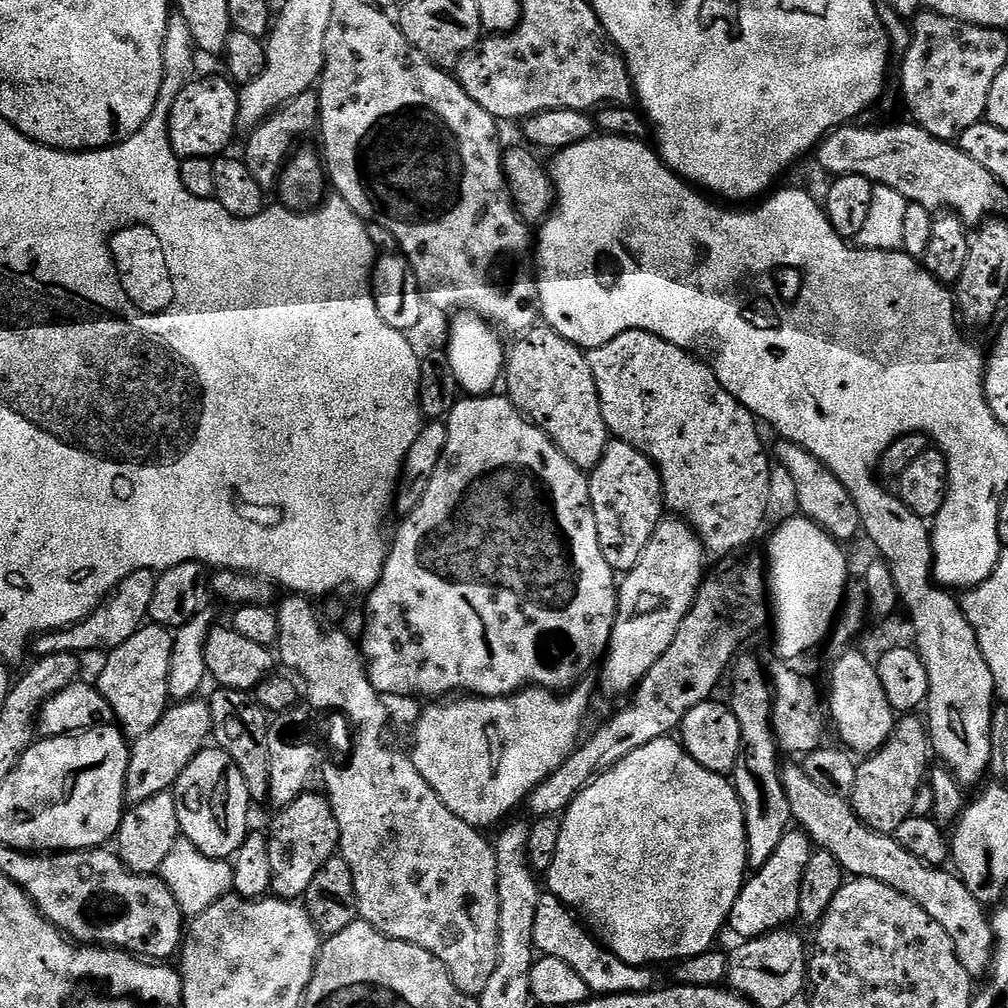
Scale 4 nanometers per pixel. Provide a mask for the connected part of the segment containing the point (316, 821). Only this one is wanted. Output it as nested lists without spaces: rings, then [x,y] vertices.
[[[305,790],[301,796],[294,798],[294,802],[279,809],[272,829],[266,832],[270,850],[271,895],[277,900],[303,901],[318,870],[322,870],[329,858],[340,850],[340,831],[332,804],[327,795],[320,793],[319,796],[312,791]]]

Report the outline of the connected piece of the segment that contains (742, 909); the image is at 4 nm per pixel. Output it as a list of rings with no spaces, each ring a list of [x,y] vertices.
[[[789,830],[778,842],[778,850],[774,850],[770,862],[766,866],[755,869],[745,879],[744,888],[734,902],[734,910],[730,910],[727,927],[741,941],[756,940],[759,936],[768,936],[771,932],[779,932],[791,920],[798,917],[798,890],[802,886],[802,870],[806,870],[806,862],[810,862],[814,845],[802,830]]]

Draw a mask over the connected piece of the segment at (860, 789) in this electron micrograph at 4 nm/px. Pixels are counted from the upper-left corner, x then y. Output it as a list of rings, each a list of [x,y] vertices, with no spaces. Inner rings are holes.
[[[916,714],[901,715],[884,747],[857,763],[850,803],[854,814],[858,814],[858,818],[872,832],[891,836],[898,826],[902,826],[902,822],[917,811],[916,799],[920,796],[920,787],[925,787],[930,772],[928,759],[934,756],[932,741],[928,738],[928,725],[918,717]]]

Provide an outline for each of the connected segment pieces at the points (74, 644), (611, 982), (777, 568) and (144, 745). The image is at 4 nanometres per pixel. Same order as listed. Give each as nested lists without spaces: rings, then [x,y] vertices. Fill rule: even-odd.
[[[140,568],[133,576],[127,576],[113,595],[109,596],[99,608],[95,608],[82,622],[72,628],[61,628],[58,632],[45,632],[35,641],[37,657],[54,654],[85,654],[84,652],[101,652],[107,654],[134,638],[139,628],[148,620],[150,602],[154,599],[154,586],[157,573],[151,568]]]
[[[541,895],[538,911],[534,914],[534,942],[540,956],[562,958],[586,982],[589,993],[596,996],[618,996],[627,992],[650,992],[657,987],[651,967],[622,962],[613,952],[599,943],[591,931],[579,919],[572,920],[573,909],[557,896]]]
[[[796,514],[793,520],[788,520],[776,533],[772,536],[772,541],[768,544],[768,556],[766,555],[766,575],[768,578],[768,586],[770,589],[770,612],[774,617],[774,624],[776,620],[776,652],[781,661],[784,662],[796,662],[799,656],[804,656],[824,635],[831,633],[834,628],[834,621],[837,619],[838,613],[844,602],[844,593],[849,587],[850,579],[848,580],[848,560],[844,557],[841,541],[836,540],[830,534],[826,534],[822,531],[813,520],[808,519],[803,514]]]
[[[197,698],[176,702],[169,707],[164,716],[146,734],[135,737],[128,758],[128,773],[124,798],[129,805],[146,802],[154,794],[169,791],[176,780],[190,766],[193,758],[209,743],[212,734],[212,715],[208,709],[208,700]]]

